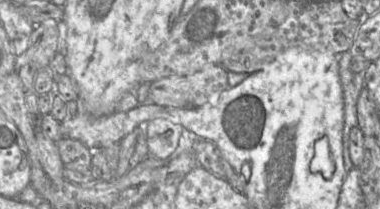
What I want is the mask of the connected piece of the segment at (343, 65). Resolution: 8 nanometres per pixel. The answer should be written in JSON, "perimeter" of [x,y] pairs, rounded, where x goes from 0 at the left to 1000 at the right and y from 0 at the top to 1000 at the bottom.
{"perimeter":[[[905,244],[892,287],[892,368],[905,478],[905,612],[900,684],[918,699],[918,646],[926,612],[942,603],[939,478],[950,431],[958,421],[958,359],[932,349],[921,330],[926,263],[921,244]]]}

